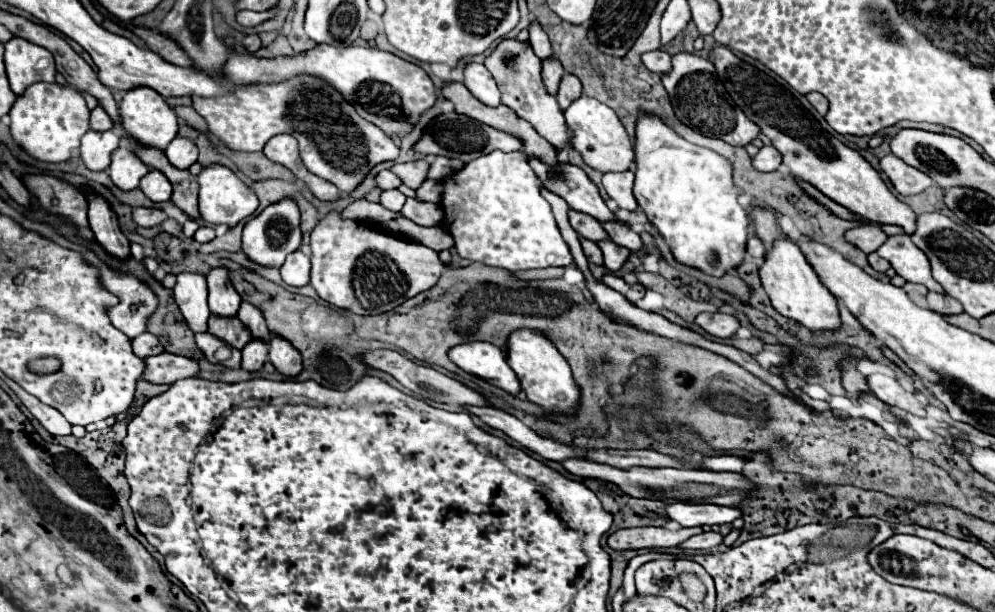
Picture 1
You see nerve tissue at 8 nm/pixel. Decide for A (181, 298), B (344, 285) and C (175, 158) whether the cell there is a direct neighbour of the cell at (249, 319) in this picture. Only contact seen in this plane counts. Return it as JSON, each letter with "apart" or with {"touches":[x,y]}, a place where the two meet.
{"A":"apart","B":"apart","C":"apart"}

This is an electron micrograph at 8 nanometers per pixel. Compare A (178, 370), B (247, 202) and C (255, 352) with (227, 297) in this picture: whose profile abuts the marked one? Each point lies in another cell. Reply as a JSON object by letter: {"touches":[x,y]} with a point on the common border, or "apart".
{"A":"apart","B":"apart","C":"apart"}

